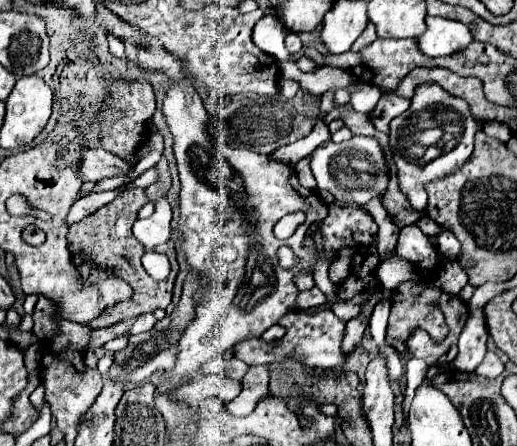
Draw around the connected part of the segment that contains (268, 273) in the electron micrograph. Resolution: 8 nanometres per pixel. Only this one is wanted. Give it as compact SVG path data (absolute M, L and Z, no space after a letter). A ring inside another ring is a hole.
M152 45L148 49L138 49L138 61L144 69L158 69L172 79L172 87L166 93L162 111L174 135L174 155L178 161L182 185L180 249L186 253L190 269L198 271L202 279L208 277L198 291L196 319L186 327L182 339L178 341L178 361L174 369L168 371L168 375L184 375L190 379L194 373L198 373L202 363L218 357L242 339L262 335L268 327L276 325L278 319L286 315L286 311L296 307L298 287L294 279L302 273L314 273L314 263L318 257L316 251L306 249L302 243L308 235L308 227L328 215L328 205L322 201L322 197L320 203L316 195L312 195L314 199L310 201L292 187L290 165L254 153L250 149L214 145L212 135L208 133L208 113L202 105L202 99L192 87L180 83L186 75L182 71L182 63L178 63L174 55L158 45ZM294 211L304 211L308 215L304 221L304 229L296 231L292 237L288 237L288 241L278 241L272 233L274 225L278 223L278 219ZM198 215L206 215L208 219L198 219ZM214 215L224 215L224 219L214 219ZM238 221L240 255L232 263L220 261L214 255L214 249L218 249L220 245L238 249ZM282 245L292 247L294 253L300 257L300 263L288 271L278 265L276 257L278 247Z

